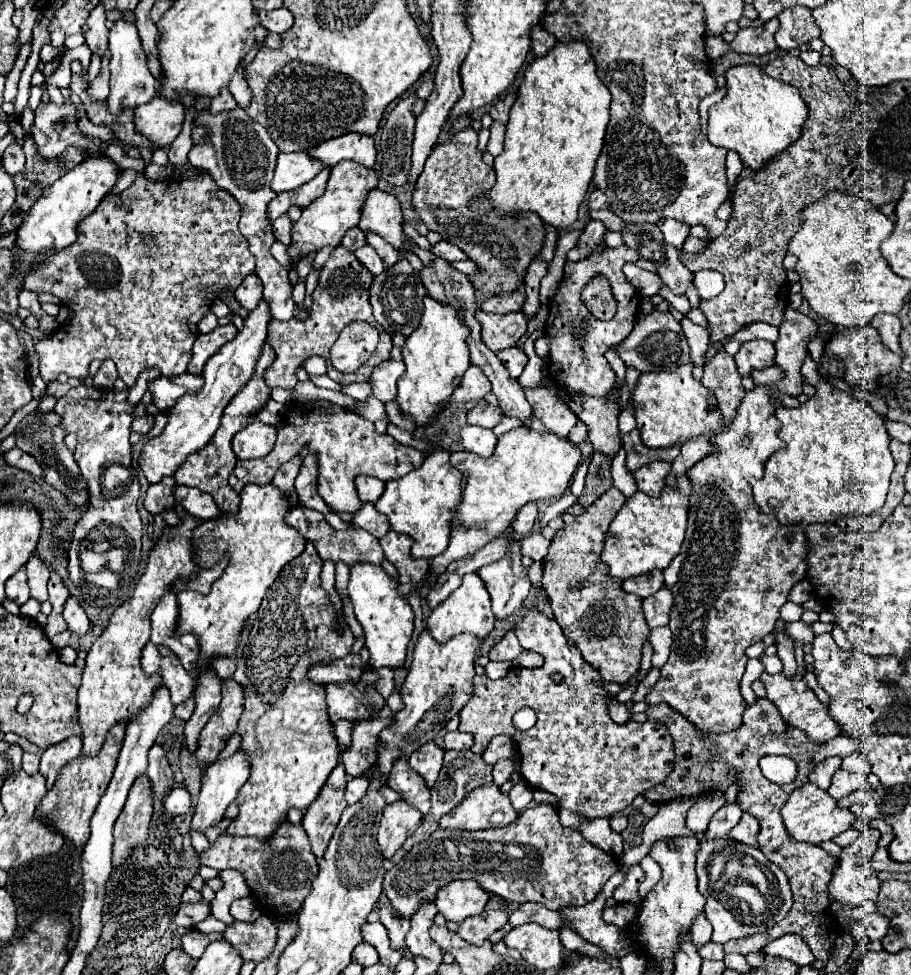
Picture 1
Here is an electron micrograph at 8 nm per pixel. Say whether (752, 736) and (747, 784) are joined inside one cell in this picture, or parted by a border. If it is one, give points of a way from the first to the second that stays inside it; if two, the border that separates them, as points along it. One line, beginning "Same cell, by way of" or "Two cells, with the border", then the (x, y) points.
Same cell, by way of (751, 760)

